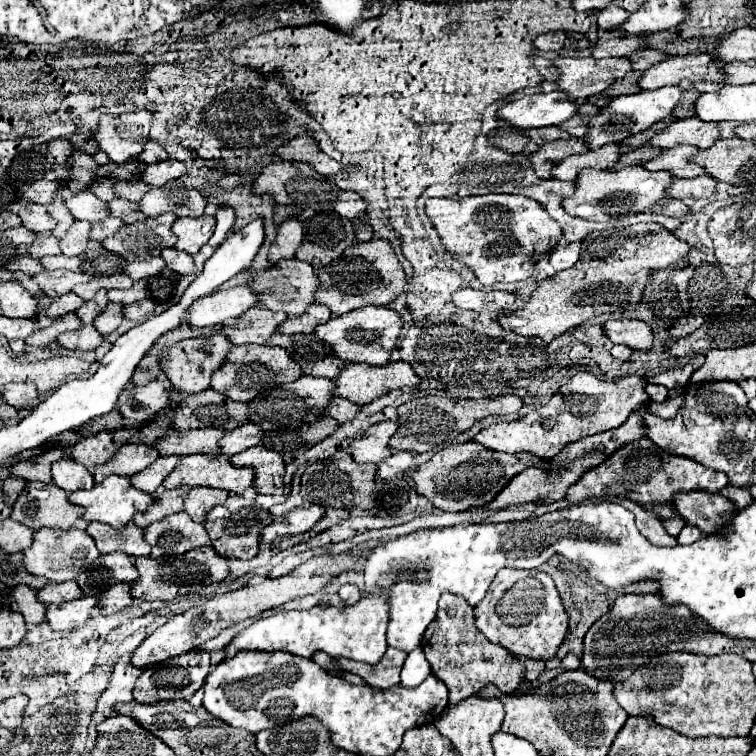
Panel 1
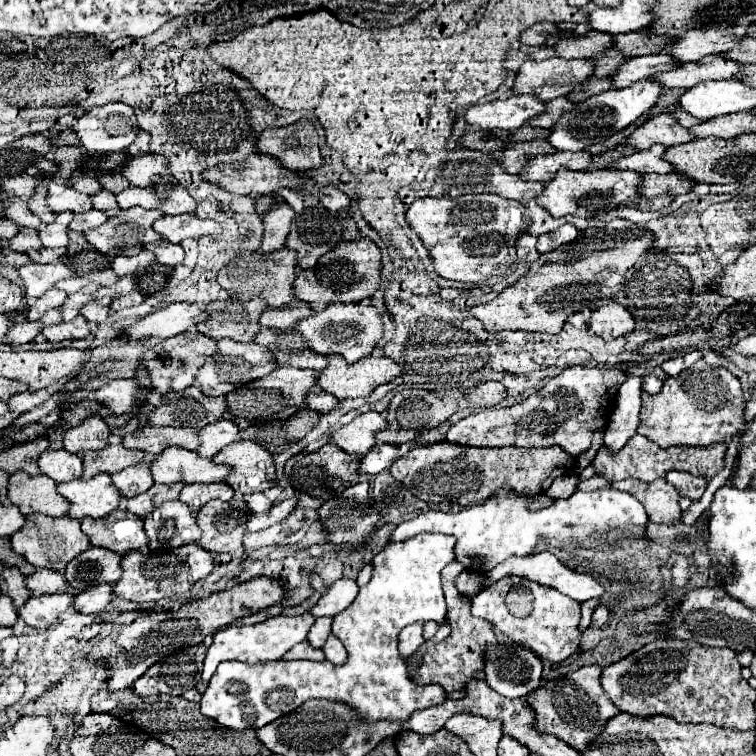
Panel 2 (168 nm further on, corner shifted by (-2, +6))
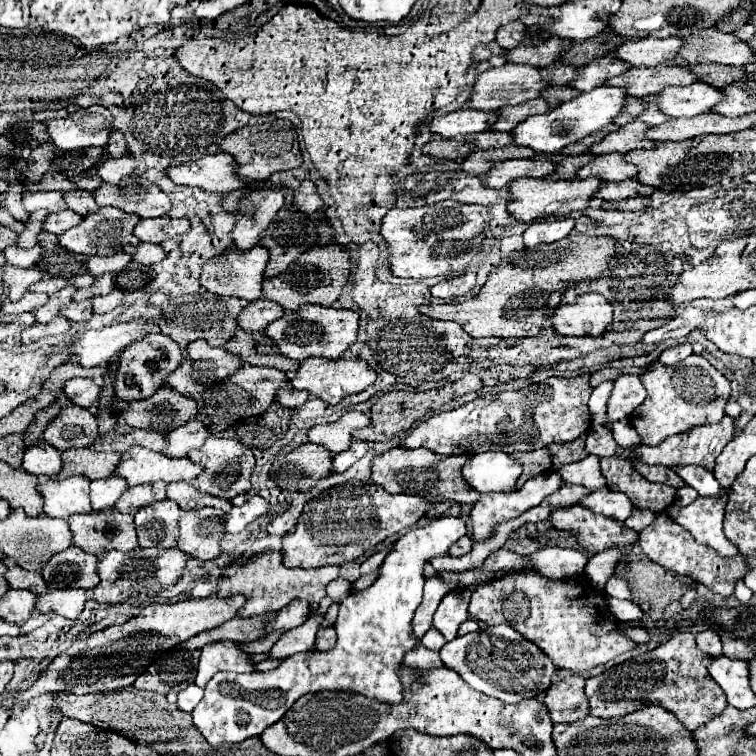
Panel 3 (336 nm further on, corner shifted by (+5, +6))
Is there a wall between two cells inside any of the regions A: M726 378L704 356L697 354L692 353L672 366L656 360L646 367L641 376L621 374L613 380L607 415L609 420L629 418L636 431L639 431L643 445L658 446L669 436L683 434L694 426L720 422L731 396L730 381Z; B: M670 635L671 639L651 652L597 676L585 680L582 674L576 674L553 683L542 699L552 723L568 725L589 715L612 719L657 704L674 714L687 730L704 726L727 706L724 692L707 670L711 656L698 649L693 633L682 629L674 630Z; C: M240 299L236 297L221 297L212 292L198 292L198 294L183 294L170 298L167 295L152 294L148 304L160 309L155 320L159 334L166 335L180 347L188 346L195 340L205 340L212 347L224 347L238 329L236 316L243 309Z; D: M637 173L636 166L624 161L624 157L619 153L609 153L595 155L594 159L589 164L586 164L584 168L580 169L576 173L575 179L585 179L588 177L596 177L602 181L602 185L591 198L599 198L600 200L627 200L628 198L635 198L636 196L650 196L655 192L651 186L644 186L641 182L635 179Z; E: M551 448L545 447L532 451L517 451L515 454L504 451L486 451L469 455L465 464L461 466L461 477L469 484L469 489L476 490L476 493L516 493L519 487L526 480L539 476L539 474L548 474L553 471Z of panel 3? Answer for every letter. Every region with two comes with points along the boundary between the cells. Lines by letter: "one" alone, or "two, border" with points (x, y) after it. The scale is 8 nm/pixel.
A: two, border (639, 376), (646, 395), (641, 403), (628, 415), (629, 417)
B: two, border (585, 680), (583, 691), (587, 699), (589, 714)
C: one
D: two, border (634, 178), (610, 182), (602, 181)
E: two, border (514, 454), (522, 467), (522, 472), (517, 481), (519, 486)

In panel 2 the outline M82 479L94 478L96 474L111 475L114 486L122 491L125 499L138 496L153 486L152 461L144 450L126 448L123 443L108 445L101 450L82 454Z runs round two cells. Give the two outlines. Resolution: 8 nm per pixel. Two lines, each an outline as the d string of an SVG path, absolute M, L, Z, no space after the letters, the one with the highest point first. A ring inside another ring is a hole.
M123 443L108 445L101 450L90 450L82 454L82 479L94 478L96 474L106 473L113 475L139 464L147 458L144 450L126 448Z
M146 458L135 466L111 475L114 486L122 491L125 499L138 496L153 486L151 464L152 461Z

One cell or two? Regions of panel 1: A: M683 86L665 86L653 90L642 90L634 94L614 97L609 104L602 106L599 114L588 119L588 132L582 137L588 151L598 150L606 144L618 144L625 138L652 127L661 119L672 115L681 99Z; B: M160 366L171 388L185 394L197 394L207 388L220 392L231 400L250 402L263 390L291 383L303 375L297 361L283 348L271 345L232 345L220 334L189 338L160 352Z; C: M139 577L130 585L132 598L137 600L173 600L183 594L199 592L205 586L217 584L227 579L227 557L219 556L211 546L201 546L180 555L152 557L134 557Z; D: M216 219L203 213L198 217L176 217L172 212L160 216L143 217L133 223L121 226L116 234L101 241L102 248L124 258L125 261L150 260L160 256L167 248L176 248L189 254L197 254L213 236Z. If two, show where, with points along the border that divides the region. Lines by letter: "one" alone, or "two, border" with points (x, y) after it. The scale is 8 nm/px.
A: one
B: two, border (232, 345), (227, 350), (220, 365), (210, 376), (210, 387)
C: one
D: two, border (176, 217), (171, 225), (172, 233), (176, 237), (174, 246)

